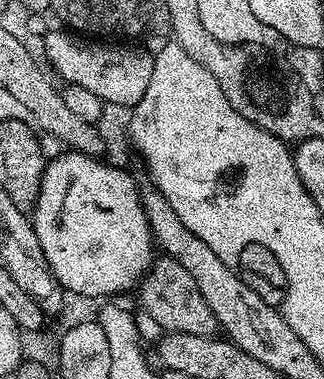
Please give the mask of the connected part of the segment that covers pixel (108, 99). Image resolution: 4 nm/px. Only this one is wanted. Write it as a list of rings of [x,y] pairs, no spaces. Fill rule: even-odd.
[[[50,30],[45,35],[43,44],[45,44],[46,57],[53,62],[52,70],[54,72],[57,70],[66,79],[64,81],[66,84],[95,93],[95,97],[99,97],[105,105],[114,103],[117,107],[132,109],[139,101],[143,101],[147,85],[151,85],[154,57],[152,50],[144,51],[141,48],[144,46],[130,45],[125,41],[90,41],[68,30],[60,30]]]

